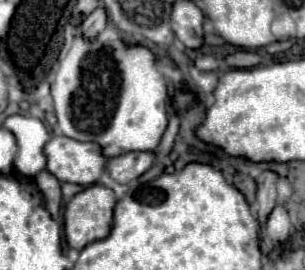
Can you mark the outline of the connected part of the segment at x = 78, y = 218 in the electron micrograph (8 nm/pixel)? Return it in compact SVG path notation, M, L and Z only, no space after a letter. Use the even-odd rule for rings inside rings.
M100 184L80 190L66 206L64 234L70 248L82 250L90 242L102 240L110 234L116 196L110 188Z

